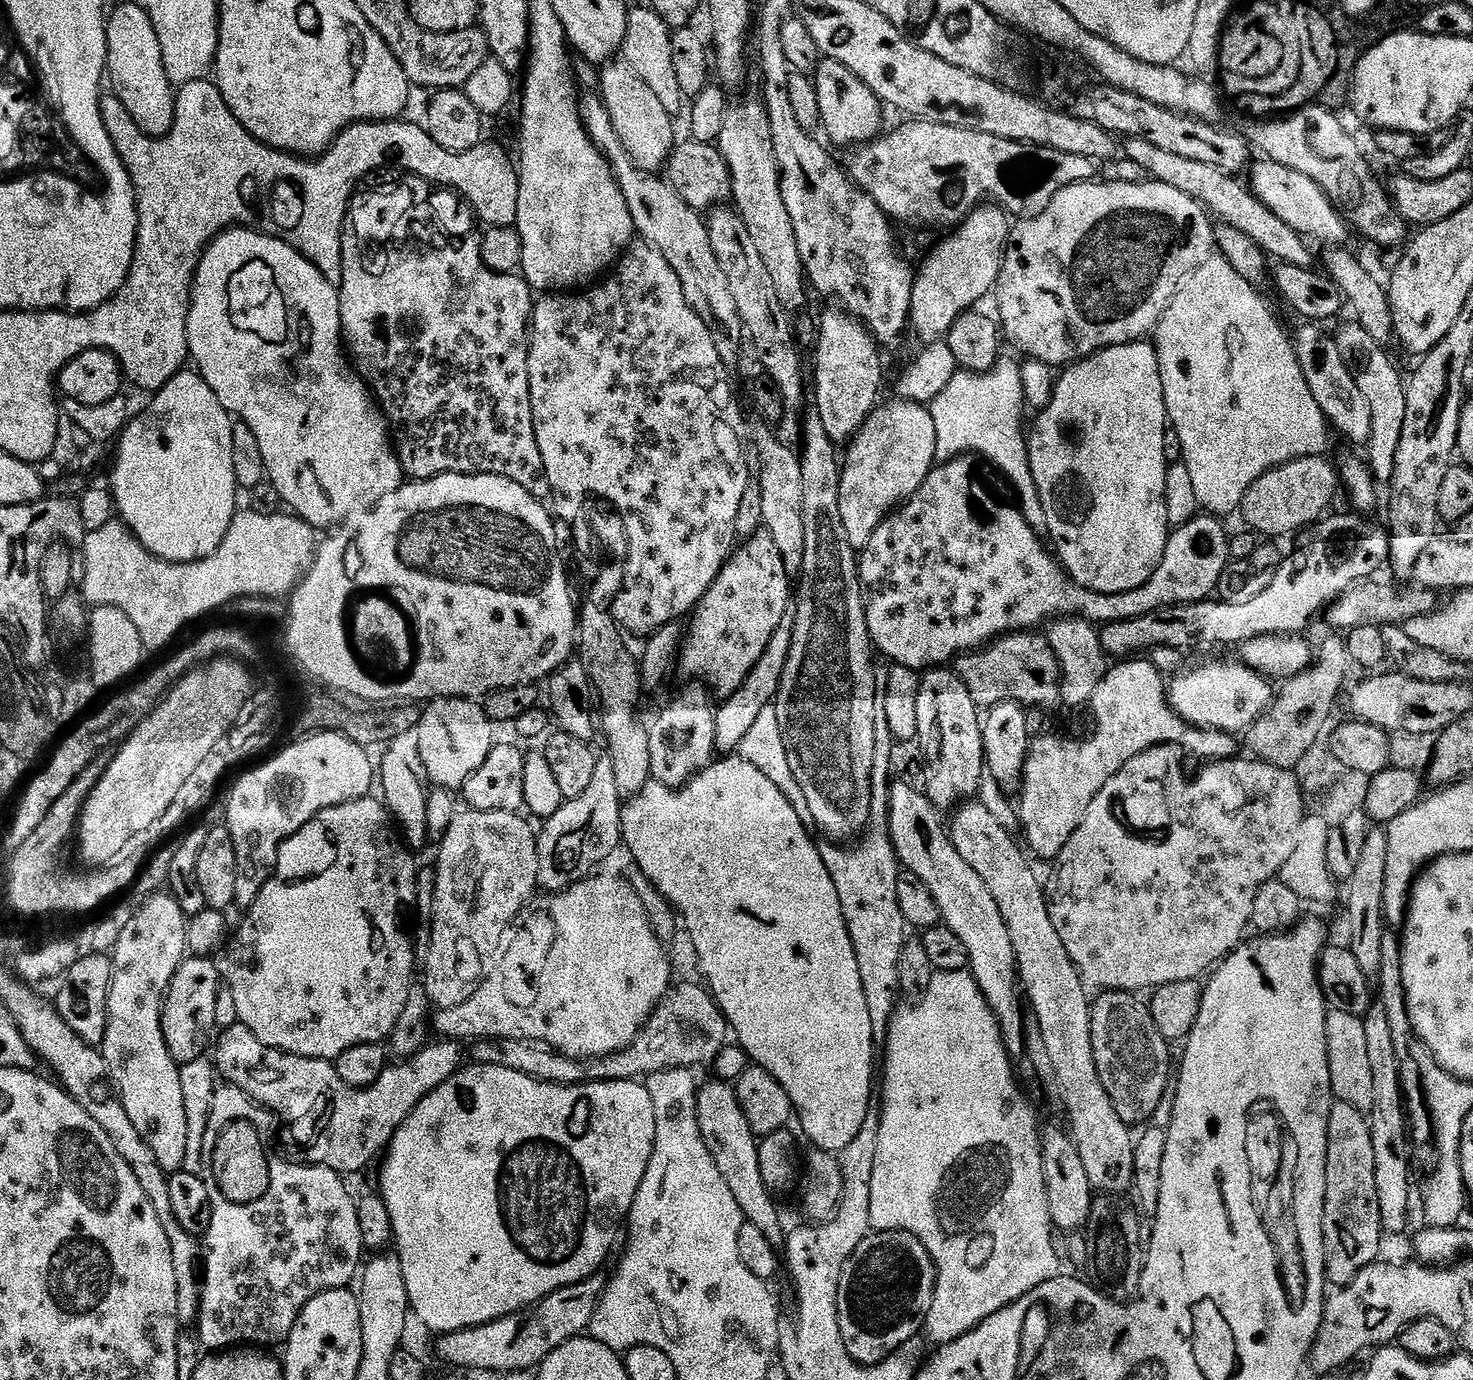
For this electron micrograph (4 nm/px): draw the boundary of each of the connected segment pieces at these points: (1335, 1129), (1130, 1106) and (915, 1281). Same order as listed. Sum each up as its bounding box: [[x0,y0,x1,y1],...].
[[1324,1103,1380,1288],[1091,991,1172,1126],[838,1231,936,1364]]

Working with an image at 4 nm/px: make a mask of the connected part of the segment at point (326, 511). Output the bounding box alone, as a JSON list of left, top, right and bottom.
[188,226,405,530]

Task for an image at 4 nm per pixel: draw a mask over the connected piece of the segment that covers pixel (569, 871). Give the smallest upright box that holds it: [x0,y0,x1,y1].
[536,754,622,893]

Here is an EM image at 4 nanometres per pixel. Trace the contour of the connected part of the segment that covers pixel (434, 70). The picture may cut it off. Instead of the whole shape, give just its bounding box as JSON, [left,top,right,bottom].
[384,16,490,90]

